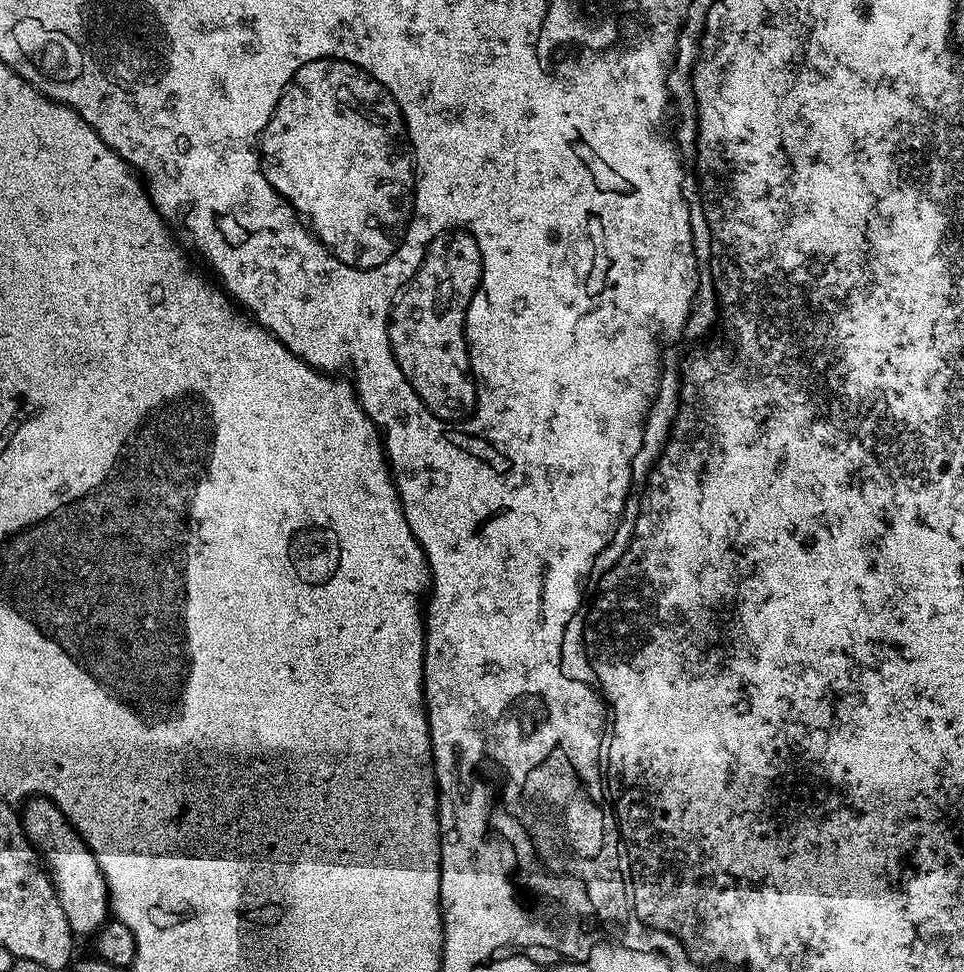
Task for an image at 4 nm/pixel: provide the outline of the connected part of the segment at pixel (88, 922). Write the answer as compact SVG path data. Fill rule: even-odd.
M47 796L31 797L23 808L24 833L46 861L47 871L56 887L56 897L58 902L62 902L62 914L66 914L66 922L70 922L70 930L77 937L91 937L100 931L110 916L108 883L104 880L94 854L88 848L88 843L72 827L72 823L64 817L64 812L58 810L54 801Z

